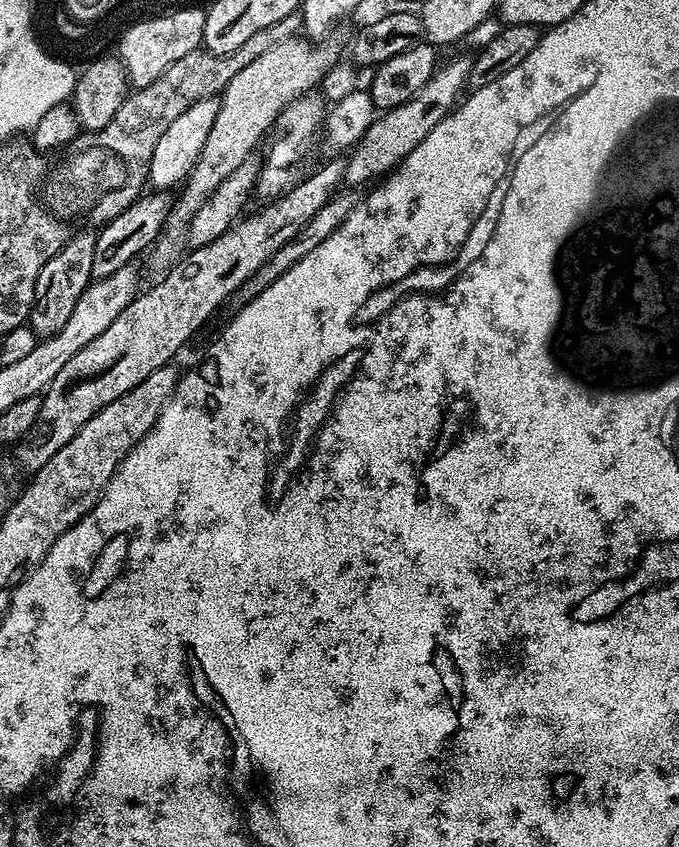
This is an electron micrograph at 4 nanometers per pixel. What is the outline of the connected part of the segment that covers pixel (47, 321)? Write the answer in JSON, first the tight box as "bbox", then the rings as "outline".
{"bbox":[27,231,96,338],"outline":[[[77,231],[46,266],[38,274],[38,282],[34,290],[34,302],[27,318],[27,323],[40,338],[51,338],[56,335],[66,322],[70,322],[70,314],[74,314],[74,306],[78,306],[78,298],[88,285],[92,283],[94,277],[94,246],[96,245],[96,232]]]}

